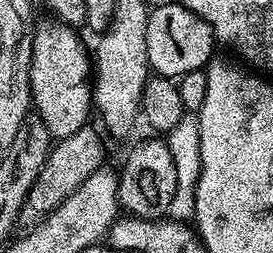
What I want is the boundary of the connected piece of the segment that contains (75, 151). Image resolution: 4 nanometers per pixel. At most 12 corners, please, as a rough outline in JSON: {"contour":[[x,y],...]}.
{"contour":[[100,131],[58,139],[23,202],[31,228],[102,167]]}

